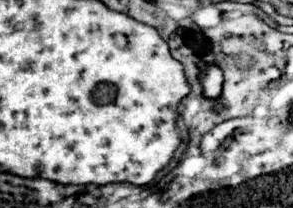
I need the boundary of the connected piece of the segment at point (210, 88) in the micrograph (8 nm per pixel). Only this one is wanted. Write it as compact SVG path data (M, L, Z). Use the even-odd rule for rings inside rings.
M215 63L199 65L199 83L203 87L203 97L217 99L223 89L223 71Z

